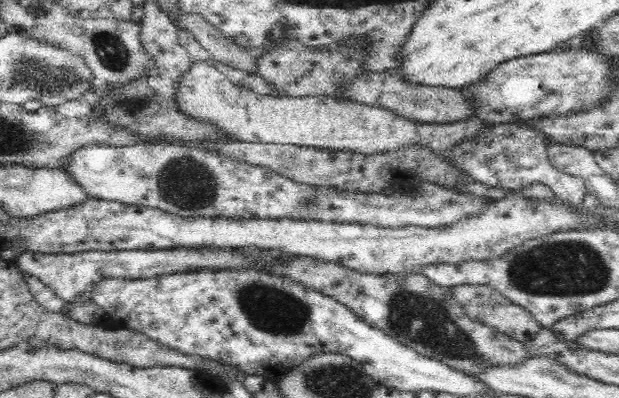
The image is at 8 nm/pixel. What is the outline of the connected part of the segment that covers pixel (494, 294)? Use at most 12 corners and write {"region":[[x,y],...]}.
{"region":[[490,285],[451,287],[476,322],[514,340],[531,341],[541,326]]}

